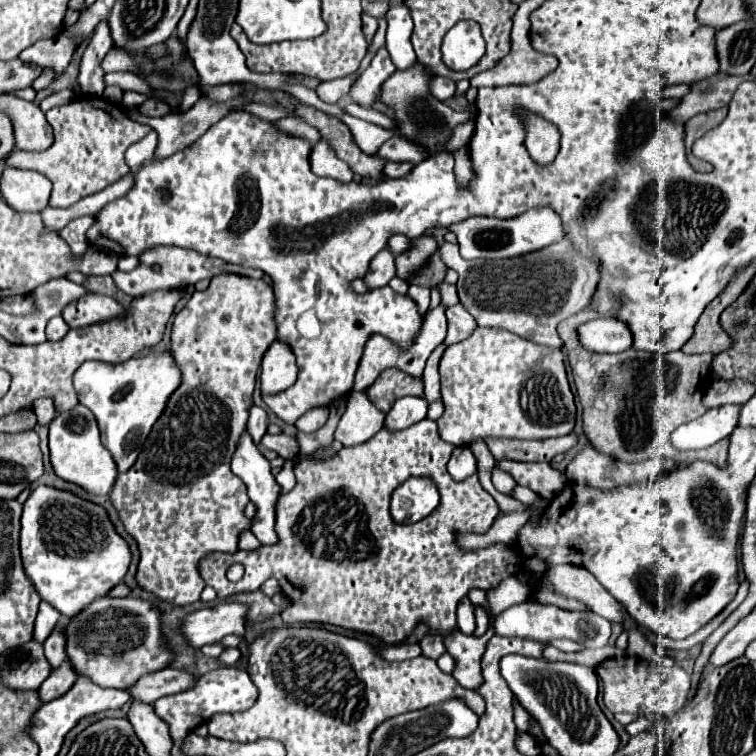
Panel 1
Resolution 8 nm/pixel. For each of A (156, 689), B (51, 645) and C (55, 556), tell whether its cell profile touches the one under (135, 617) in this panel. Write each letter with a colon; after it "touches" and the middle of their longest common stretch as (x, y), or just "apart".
A: touches (147, 674)
B: touches (65, 640)
C: touches (84, 607)

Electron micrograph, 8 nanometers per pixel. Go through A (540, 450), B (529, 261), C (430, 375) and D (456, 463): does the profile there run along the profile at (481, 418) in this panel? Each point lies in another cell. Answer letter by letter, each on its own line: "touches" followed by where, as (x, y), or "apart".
A: touches (528, 439)
B: touches (520, 336)
C: touches (440, 374)
D: touches (461, 447)

